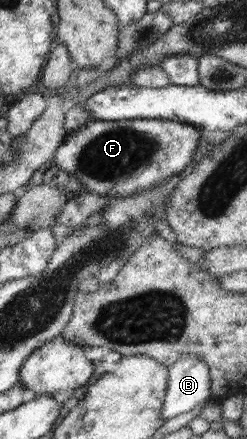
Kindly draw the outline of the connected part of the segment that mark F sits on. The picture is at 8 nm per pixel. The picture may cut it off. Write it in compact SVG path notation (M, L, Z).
M120 120L120 121L88 121L84 127L65 137L55 151L53 160L56 167L74 175L85 190L96 192L96 195L132 197L139 191L150 189L159 183L169 180L174 174L181 172L190 164L202 138L202 131L192 125L169 120Z

